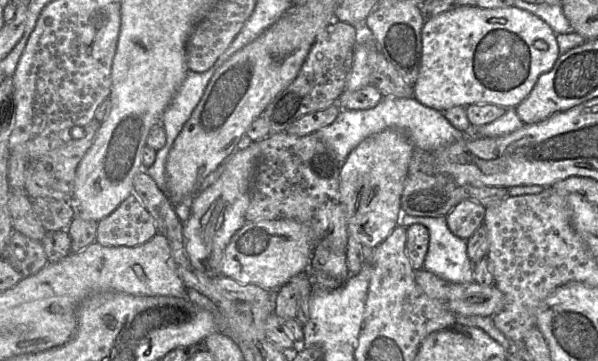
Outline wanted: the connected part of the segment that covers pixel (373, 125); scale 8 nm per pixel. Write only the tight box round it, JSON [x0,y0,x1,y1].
[316,97,467,164]

